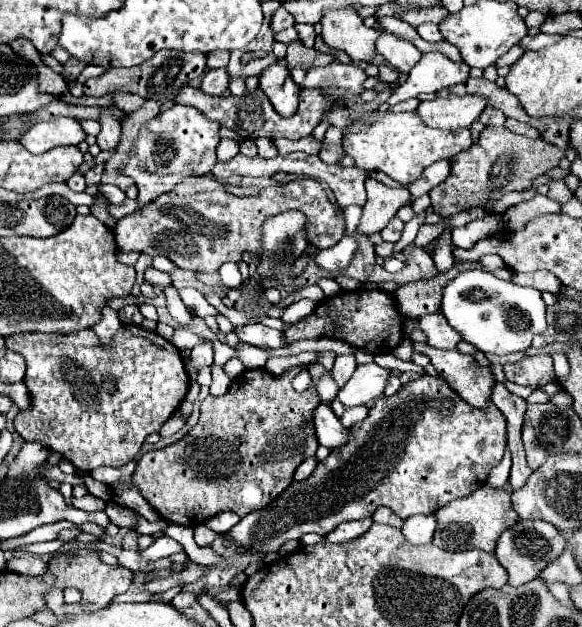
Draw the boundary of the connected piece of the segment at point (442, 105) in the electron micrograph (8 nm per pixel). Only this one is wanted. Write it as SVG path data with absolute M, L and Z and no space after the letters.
M451 95L423 101L417 111L427 125L437 129L471 127L471 123L485 109L487 99L481 95Z

